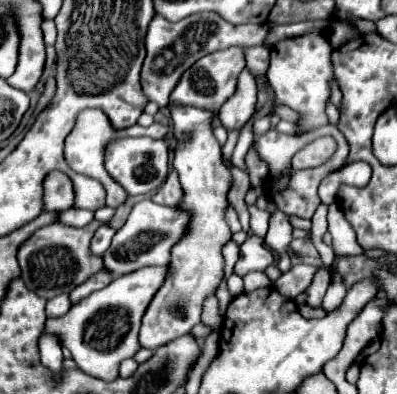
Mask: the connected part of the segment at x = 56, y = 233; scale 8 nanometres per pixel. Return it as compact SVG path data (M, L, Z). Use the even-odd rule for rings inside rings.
M91 221L83 229L75 229L75 227L53 223L53 225L37 229L19 249L21 251L21 257L19 257L21 259L21 277L23 277L25 285L31 291L35 291L37 295L41 295L43 299L51 299L61 293L71 293L77 285L81 285L91 275L95 275L101 269L103 259L91 253L89 243L99 225L103 225L103 223Z

